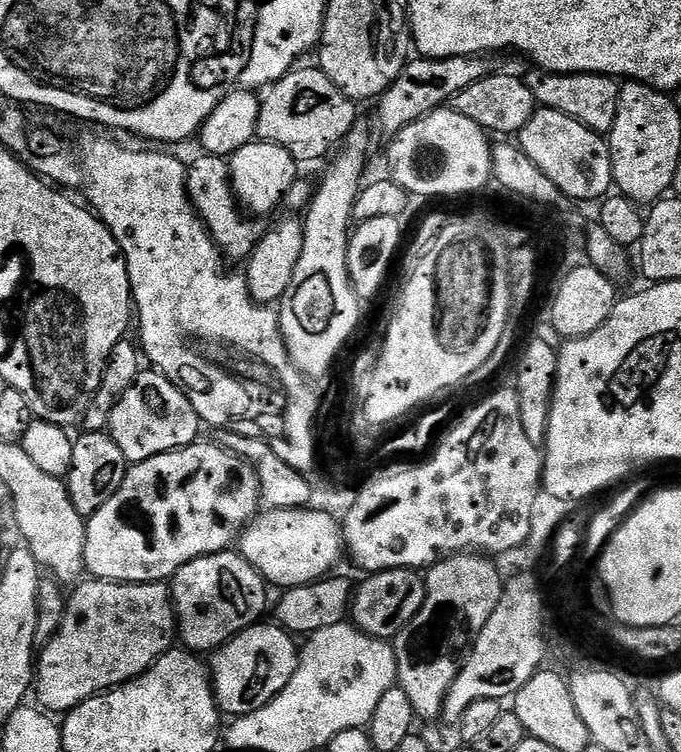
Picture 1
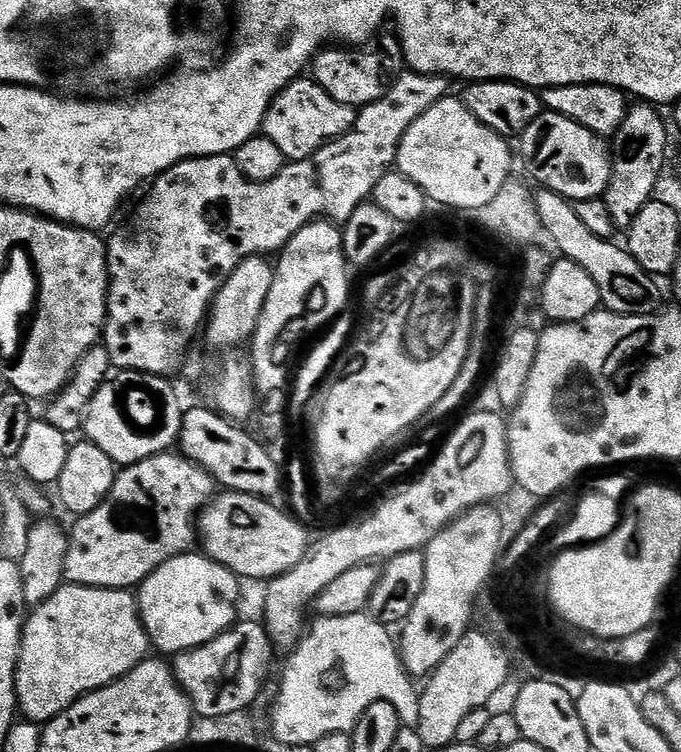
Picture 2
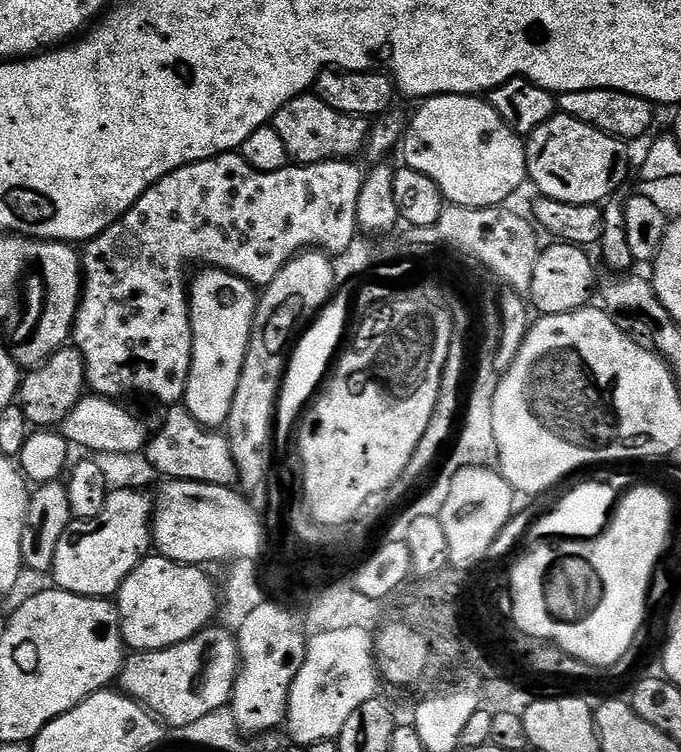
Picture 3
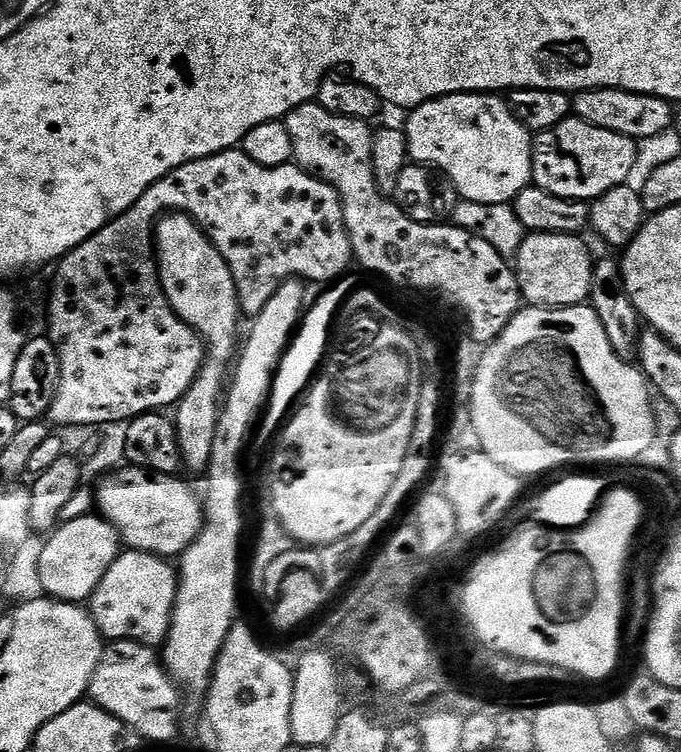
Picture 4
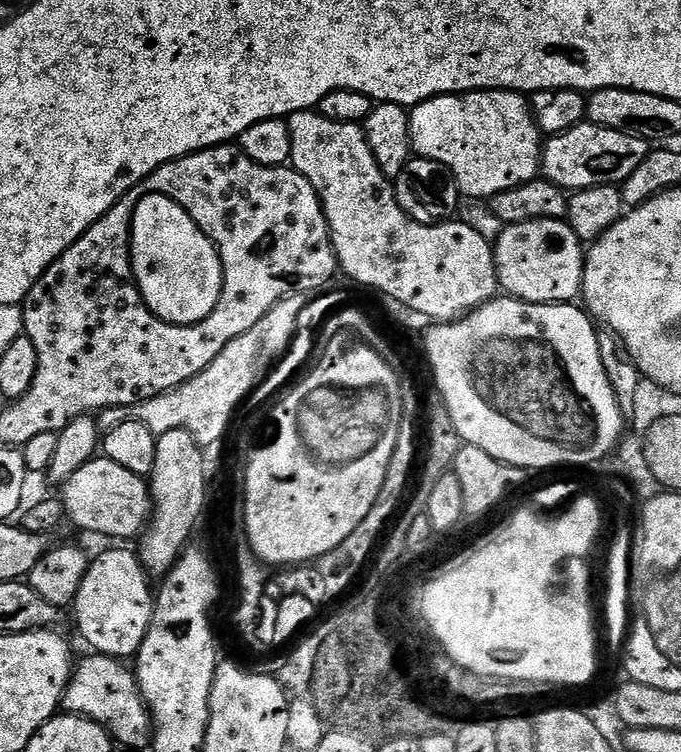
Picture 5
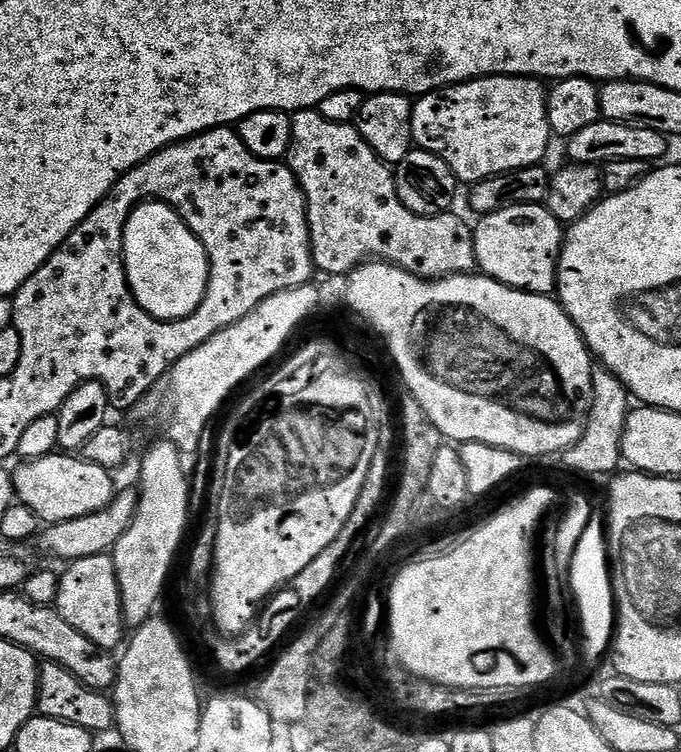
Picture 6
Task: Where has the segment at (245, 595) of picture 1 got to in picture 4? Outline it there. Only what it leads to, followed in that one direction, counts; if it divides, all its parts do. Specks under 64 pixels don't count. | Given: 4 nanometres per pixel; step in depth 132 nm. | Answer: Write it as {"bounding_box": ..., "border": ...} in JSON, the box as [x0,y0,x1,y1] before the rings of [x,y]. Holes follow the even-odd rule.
{"bounding_box":[90,550,178,649],"border":[[[124,550],[112,563],[110,570],[106,570],[106,574],[102,574],[102,582],[98,582],[90,601],[90,611],[101,637],[105,641],[133,640],[155,649],[159,649],[164,644],[168,636],[168,628],[171,626],[178,579],[177,569],[173,565],[171,568],[168,564],[171,563],[167,559],[149,552]]]}

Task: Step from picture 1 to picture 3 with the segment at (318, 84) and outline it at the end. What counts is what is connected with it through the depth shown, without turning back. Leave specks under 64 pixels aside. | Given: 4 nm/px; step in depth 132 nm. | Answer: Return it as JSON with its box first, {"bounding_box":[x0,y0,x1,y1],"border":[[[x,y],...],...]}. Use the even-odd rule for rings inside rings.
{"bounding_box":[270,94,370,165],"border":[[[315,94],[294,97],[272,117],[270,127],[286,146],[289,157],[297,165],[316,164],[319,160],[330,160],[337,156],[351,157],[351,152],[361,151],[370,131],[370,124],[363,116],[343,116],[326,106]]]}

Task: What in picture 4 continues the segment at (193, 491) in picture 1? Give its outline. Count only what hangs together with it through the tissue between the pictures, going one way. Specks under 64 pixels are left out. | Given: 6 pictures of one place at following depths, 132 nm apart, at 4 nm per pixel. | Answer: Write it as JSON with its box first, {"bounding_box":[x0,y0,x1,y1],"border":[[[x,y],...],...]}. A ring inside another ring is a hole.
{"bounding_box":[38,514,122,605],"border":[[[99,514],[63,521],[47,537],[42,558],[38,561],[38,578],[43,595],[53,600],[65,600],[67,604],[83,605],[91,601],[102,574],[110,570],[122,551],[122,541],[115,528]]]}

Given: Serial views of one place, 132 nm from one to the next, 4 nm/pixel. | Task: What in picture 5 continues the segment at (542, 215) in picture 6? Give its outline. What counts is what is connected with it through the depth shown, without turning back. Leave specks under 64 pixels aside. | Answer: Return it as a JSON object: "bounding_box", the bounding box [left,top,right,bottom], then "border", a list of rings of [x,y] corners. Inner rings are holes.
{"bounding_box":[494,220,586,304],"border":[[[564,220],[503,225],[495,238],[494,251],[500,287],[509,297],[528,304],[571,304],[581,295],[586,248]]]}

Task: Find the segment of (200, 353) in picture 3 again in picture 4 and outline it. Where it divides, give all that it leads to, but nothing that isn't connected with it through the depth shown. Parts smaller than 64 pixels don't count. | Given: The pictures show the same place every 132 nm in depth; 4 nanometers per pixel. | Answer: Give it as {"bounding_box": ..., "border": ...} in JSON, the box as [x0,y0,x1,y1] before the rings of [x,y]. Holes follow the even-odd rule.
{"bounding_box":[154,214,242,473],"border":[[[165,214],[156,221],[154,259],[168,305],[185,324],[196,329],[206,349],[204,364],[200,367],[196,381],[174,408],[176,441],[180,447],[183,467],[188,467],[192,472],[203,473],[211,462],[211,446],[214,444],[216,423],[222,405],[219,400],[222,385],[238,346],[236,327],[242,321],[240,301],[236,298],[236,287],[222,254],[218,254],[216,247],[200,231],[195,220],[188,216]]]}

